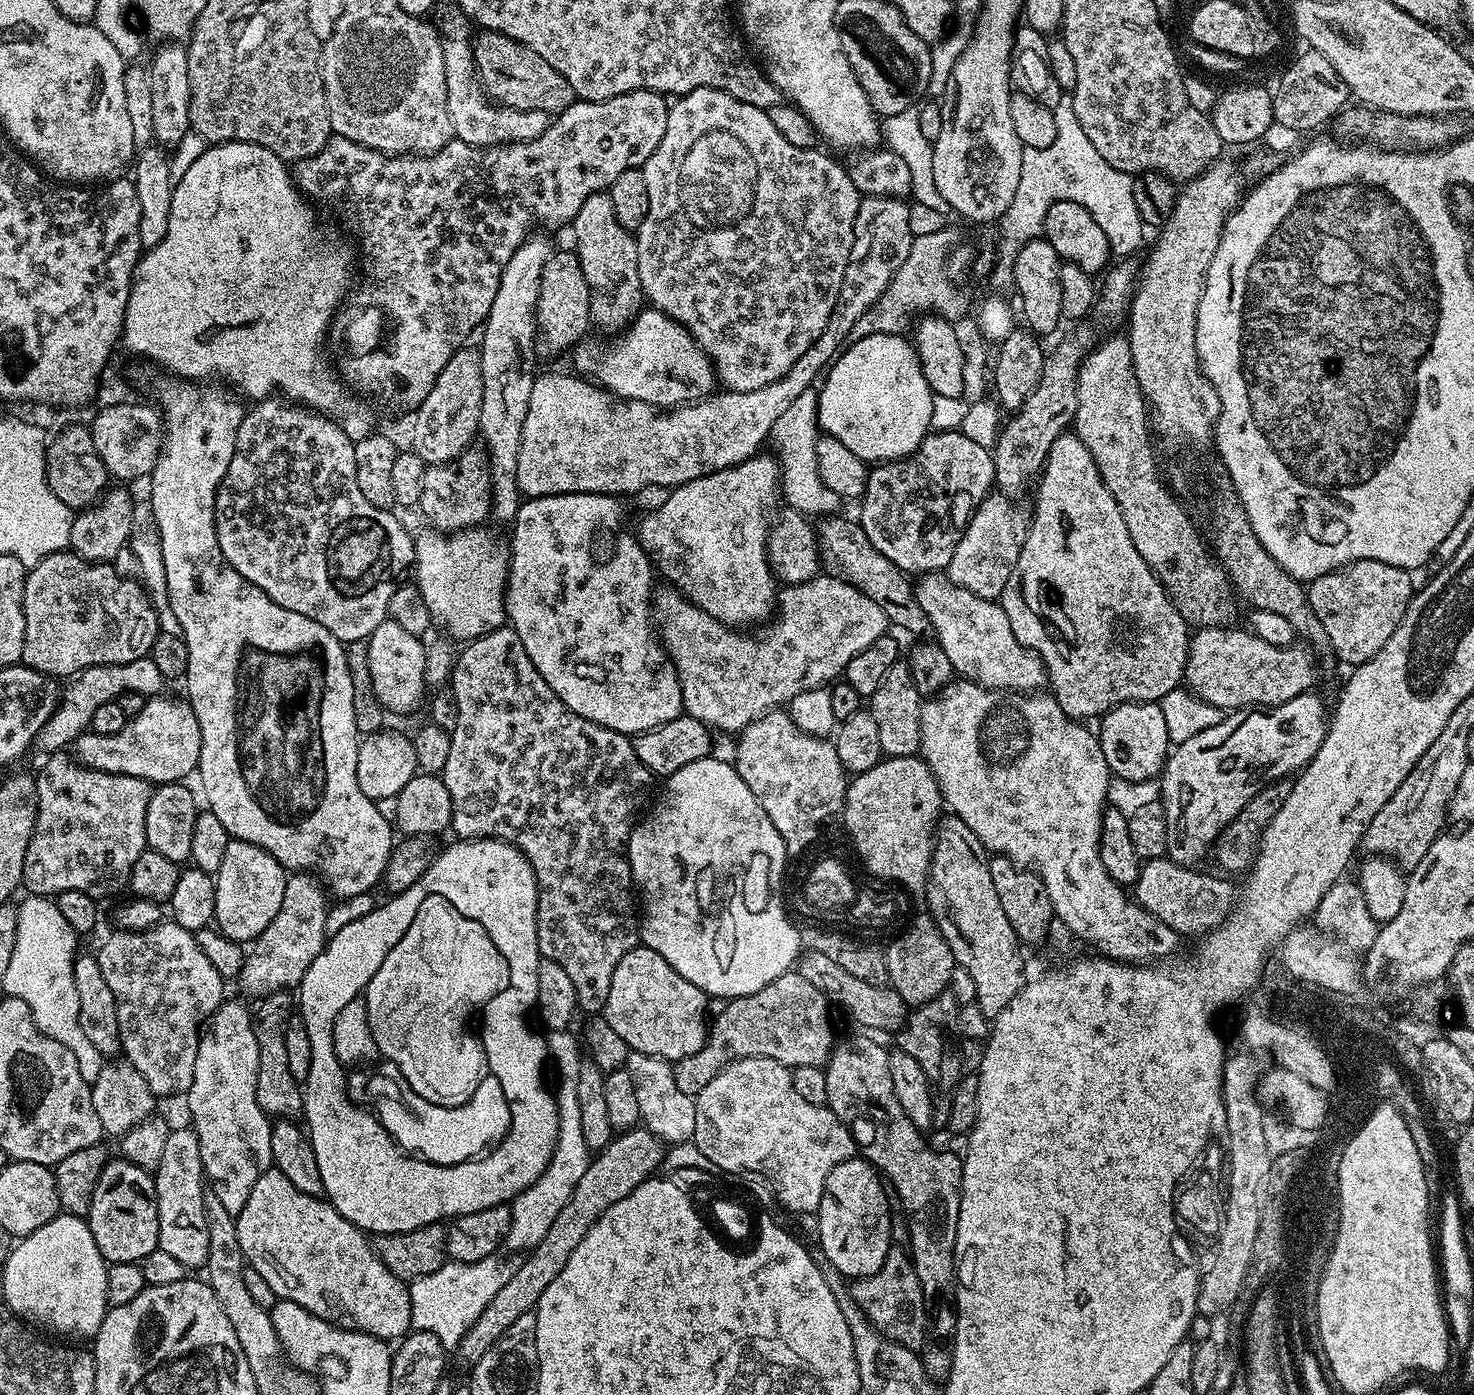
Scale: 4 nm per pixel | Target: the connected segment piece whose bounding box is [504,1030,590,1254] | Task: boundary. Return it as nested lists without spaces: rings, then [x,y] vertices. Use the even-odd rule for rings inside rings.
[[[572,1030],[548,1032],[546,1036],[546,1052],[550,1057],[551,1063],[552,1060],[556,1063],[556,1088],[554,1084],[554,1095],[556,1098],[556,1113],[558,1114],[558,1138],[556,1139],[550,1162],[546,1166],[546,1170],[542,1170],[538,1182],[526,1186],[526,1190],[522,1190],[522,1194],[518,1194],[510,1202],[512,1210],[510,1214],[510,1230],[504,1239],[504,1248],[507,1251],[520,1252],[519,1254],[531,1252],[534,1246],[538,1246],[538,1242],[542,1242],[542,1238],[546,1238],[546,1230],[550,1230],[550,1225],[554,1223],[554,1218],[558,1218],[559,1212],[562,1211],[562,1206],[566,1206],[566,1202],[570,1202],[570,1194],[574,1194],[574,1186],[578,1186],[582,1174],[586,1174],[590,1159],[590,1150],[586,1146],[586,1137],[582,1134],[582,1118],[578,1111],[578,1066],[582,1059],[581,1041],[578,1039],[577,1033],[575,1036]]]

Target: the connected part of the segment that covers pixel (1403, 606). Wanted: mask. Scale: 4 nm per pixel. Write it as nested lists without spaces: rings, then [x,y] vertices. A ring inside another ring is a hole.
[[[1353,560],[1343,568],[1322,574],[1307,585],[1308,601],[1330,638],[1330,646],[1341,665],[1365,664],[1382,646],[1402,622],[1412,601],[1414,587],[1407,571],[1386,562]]]

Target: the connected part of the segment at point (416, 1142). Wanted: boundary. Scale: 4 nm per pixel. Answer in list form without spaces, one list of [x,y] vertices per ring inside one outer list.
[[[489,1074],[486,1078],[482,1078],[482,1086],[478,1086],[478,1090],[474,1090],[474,1098],[470,1098],[470,1102],[453,1108],[434,1106],[430,1102],[426,1102],[426,1098],[409,1092],[403,1083],[395,1083],[369,1086],[368,1096],[372,1100],[376,1100],[374,1115],[378,1123],[388,1131],[388,1135],[395,1140],[398,1148],[403,1148],[405,1152],[419,1156],[422,1160],[428,1160],[432,1164],[465,1164],[467,1160],[475,1160],[481,1154],[487,1153],[508,1133],[508,1127],[512,1121],[510,1106],[506,1094],[502,1094],[502,1082],[498,1082],[498,1078],[494,1075]]]

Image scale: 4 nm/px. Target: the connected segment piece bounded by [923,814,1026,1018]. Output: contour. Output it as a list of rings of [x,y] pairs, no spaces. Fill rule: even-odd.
[[[951,814],[941,815],[934,833],[932,861],[928,867],[928,883],[924,885],[923,899],[928,900],[927,915],[932,916],[938,930],[942,930],[946,946],[950,946],[957,965],[964,968],[970,978],[974,978],[975,1004],[989,1018],[995,1018],[1024,989],[1026,977],[1024,960],[1020,957],[1022,945],[1010,926],[1010,918],[1006,918],[1006,910],[1002,910],[1002,902],[998,902],[998,890],[994,890],[994,882],[990,882],[988,862],[989,857],[982,842],[978,842],[974,830],[970,830],[966,822]]]

